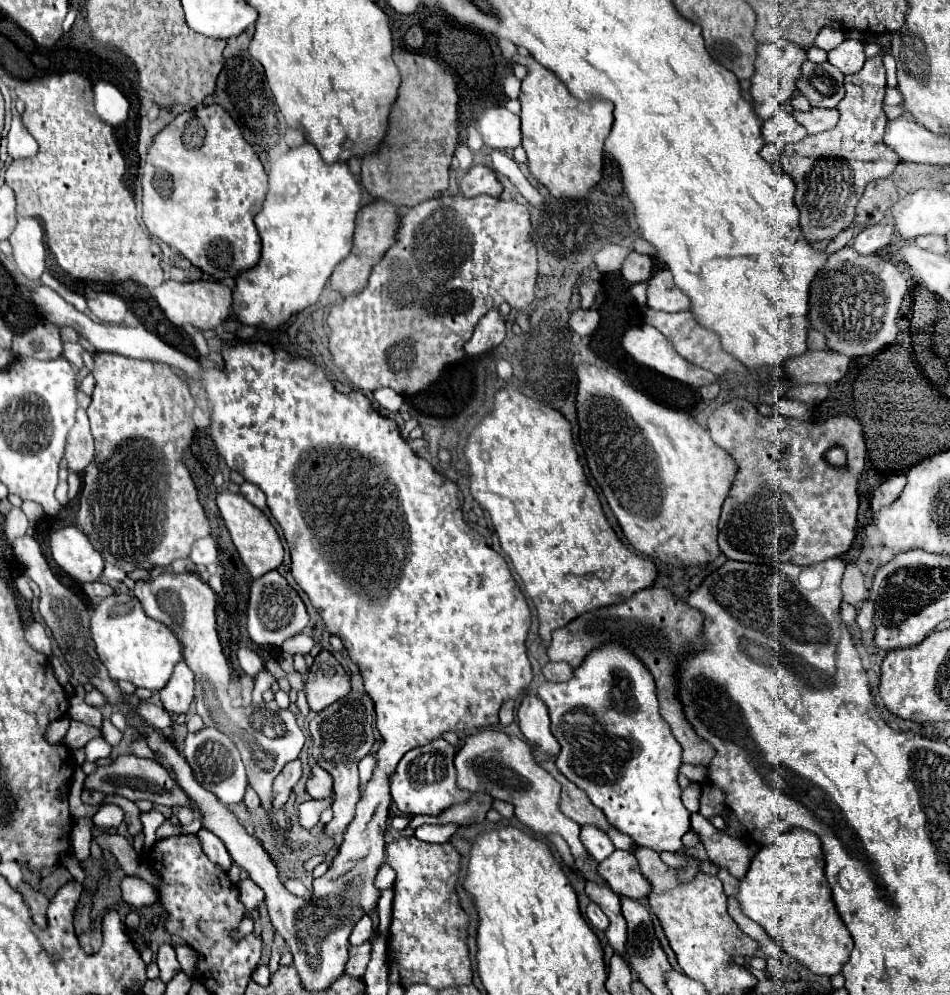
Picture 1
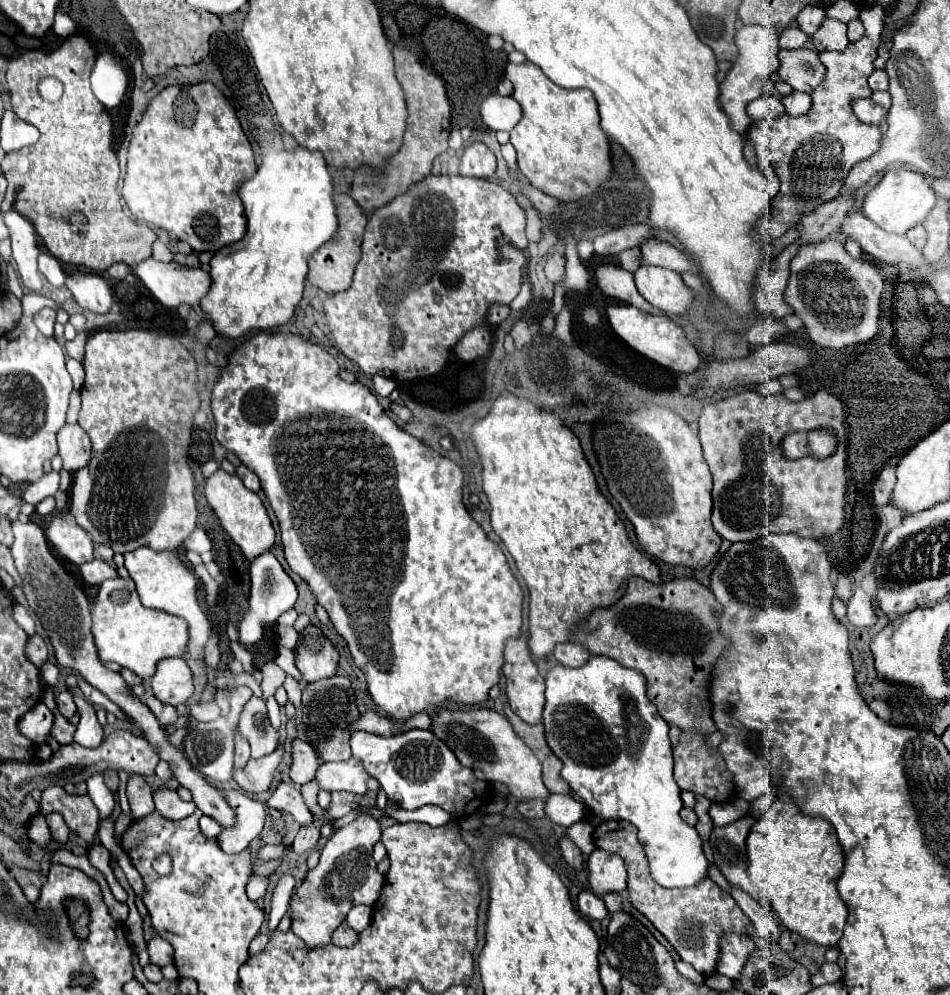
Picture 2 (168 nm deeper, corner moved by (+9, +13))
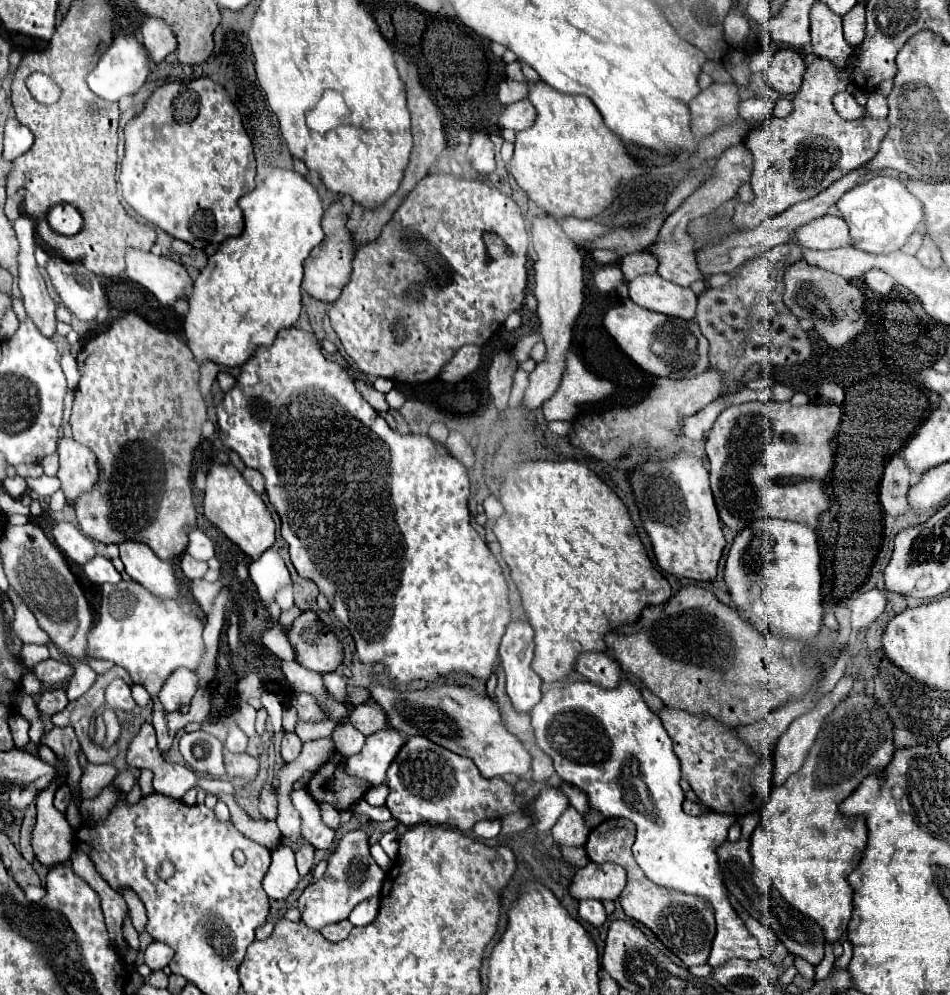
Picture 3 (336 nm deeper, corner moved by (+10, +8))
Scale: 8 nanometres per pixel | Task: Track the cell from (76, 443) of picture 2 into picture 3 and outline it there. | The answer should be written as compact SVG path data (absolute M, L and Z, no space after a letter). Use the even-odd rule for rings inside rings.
M66 437L58 443L58 455L58 479L62 481L62 491L66 495L66 501L74 503L76 497L84 491L90 491L98 479L96 457L92 451L88 451L88 447Z

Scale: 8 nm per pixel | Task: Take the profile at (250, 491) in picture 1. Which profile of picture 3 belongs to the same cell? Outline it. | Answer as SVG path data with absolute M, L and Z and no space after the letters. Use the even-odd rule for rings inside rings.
M244 469L244 471L242 471L242 477L244 477L244 481L246 481L258 495L264 493L264 479L262 479L262 475L260 475L256 469Z

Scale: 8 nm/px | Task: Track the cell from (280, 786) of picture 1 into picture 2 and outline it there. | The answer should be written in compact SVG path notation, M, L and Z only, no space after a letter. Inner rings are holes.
M277 748L273 754L263 758L251 758L243 768L233 770L233 780L245 792L265 792L273 780L273 772L277 770L283 756L283 748Z

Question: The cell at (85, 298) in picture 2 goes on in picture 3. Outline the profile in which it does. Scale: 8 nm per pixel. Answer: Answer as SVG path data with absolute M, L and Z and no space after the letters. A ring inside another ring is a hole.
M50 257L46 271L66 309L76 319L92 321L96 319L96 313L106 307L106 297L98 277L86 271L82 263L68 263L60 257Z

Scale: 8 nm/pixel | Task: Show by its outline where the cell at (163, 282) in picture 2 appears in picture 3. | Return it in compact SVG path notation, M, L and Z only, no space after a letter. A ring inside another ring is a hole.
M136 249L126 251L126 275L154 293L162 305L188 297L192 289L192 277L184 265Z

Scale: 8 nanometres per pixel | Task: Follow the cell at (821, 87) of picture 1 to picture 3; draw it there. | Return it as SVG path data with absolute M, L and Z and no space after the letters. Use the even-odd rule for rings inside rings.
M788 47L788 49L778 49L764 75L778 93L794 95L804 81L804 73L806 73L806 63L802 61L800 53Z

